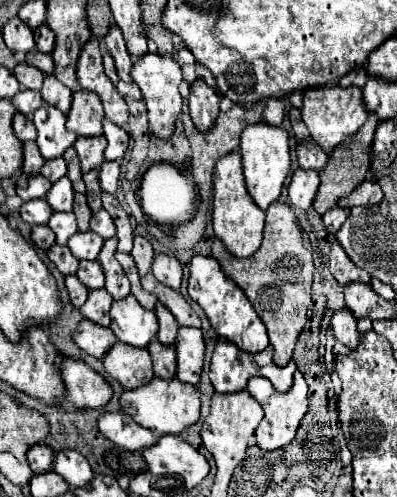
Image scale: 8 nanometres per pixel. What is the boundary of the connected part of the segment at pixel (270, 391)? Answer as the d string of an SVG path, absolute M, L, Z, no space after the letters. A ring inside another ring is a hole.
M300 372L294 374L294 384L288 392L280 394L280 392L274 392L274 386L270 384L270 380L266 378L250 378L248 382L248 388L246 388L256 400L258 404L262 406L264 410L264 418L260 422L260 426L256 428L256 442L258 442L258 448L262 450L276 450L276 448L282 448L286 444L290 444L296 436L296 430L298 430L298 424L300 420L304 418L306 414L306 406L308 406L308 398L306 398L306 392L308 392L308 386L306 386L306 380Z

